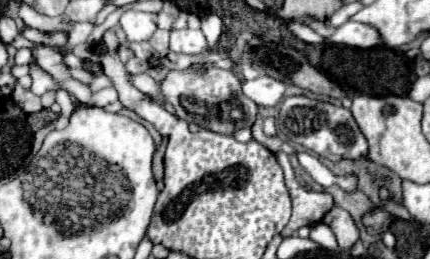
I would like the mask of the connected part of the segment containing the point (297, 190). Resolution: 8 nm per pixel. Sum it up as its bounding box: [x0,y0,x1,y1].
[277,152,333,238]

